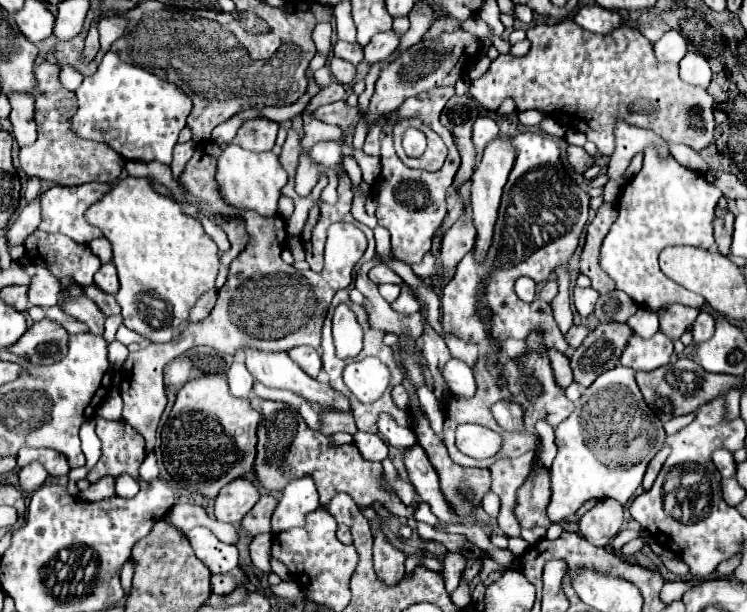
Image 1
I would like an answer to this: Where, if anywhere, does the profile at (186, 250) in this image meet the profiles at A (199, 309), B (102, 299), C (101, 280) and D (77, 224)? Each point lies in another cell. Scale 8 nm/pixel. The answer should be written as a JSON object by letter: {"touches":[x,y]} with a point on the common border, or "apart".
{"A":{"touches":[196,301]},"B":{"touches":[118,304]},"C":{"touches":[117,275]},"D":{"touches":[89,207]}}

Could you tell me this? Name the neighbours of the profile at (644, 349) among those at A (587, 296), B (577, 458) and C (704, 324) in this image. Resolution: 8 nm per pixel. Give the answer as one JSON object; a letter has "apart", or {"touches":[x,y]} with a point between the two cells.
{"A":"apart","B":{"touches":[627,367]},"C":"apart"}

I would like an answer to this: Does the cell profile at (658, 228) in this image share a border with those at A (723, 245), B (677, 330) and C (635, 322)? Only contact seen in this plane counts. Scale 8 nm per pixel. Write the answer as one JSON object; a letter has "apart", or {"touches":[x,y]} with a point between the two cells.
{"A":{"touches":[712,227]},"B":{"touches":[679,303]},"C":{"touches":[647,308]}}

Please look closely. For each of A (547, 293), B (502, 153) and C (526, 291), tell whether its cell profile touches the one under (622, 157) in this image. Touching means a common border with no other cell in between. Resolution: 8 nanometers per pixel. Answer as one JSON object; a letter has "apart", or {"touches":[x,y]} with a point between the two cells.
{"A":"apart","B":"apart","C":"apart"}

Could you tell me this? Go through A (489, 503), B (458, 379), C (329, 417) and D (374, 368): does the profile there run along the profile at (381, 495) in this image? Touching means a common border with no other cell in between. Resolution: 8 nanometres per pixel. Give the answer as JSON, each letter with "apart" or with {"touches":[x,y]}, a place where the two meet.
{"A":"apart","B":"apart","C":{"touches":[324,434]},"D":"apart"}

